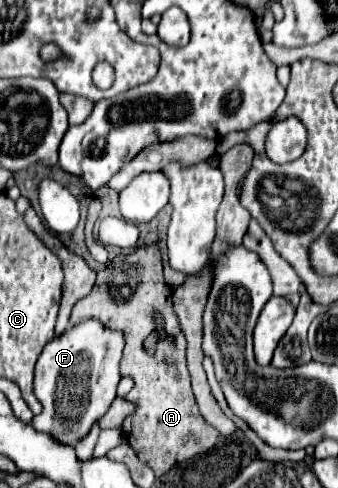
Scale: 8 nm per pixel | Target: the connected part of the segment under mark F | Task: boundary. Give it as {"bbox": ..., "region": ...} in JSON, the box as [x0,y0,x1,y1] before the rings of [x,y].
{"bbox":[33,317,125,445],"region":[[[93,317],[53,337],[43,347],[35,365],[35,395],[43,405],[43,413],[33,417],[33,427],[51,433],[61,443],[75,445],[91,429],[93,421],[107,413],[117,395],[123,347],[125,335],[101,325],[101,321]]]}

